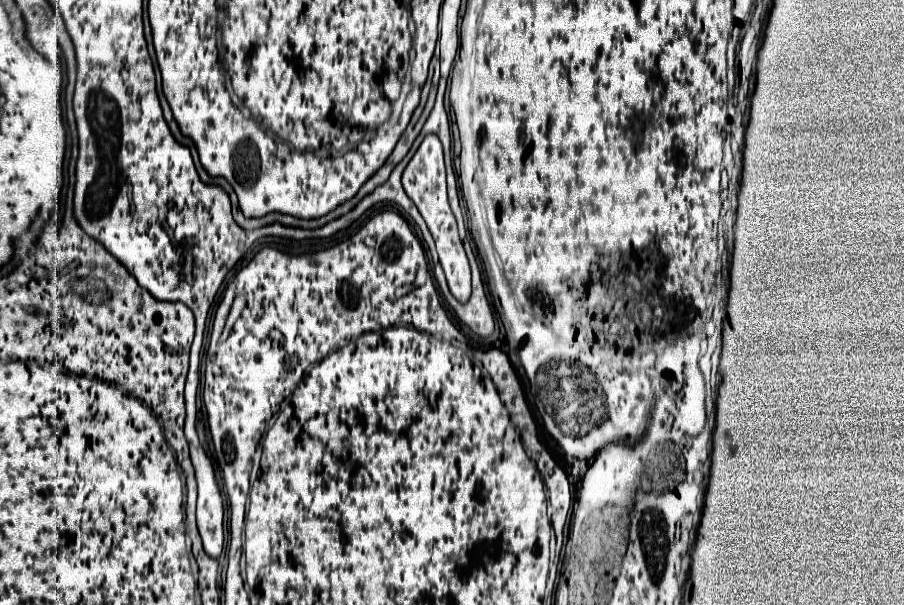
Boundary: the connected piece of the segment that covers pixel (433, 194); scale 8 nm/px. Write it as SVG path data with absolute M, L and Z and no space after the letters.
M426 135L424 141L420 143L418 151L414 153L414 157L410 159L410 163L406 165L404 173L402 173L402 185L406 195L414 201L414 205L418 207L418 211L422 213L434 241L436 241L436 249L440 255L440 263L442 269L446 273L446 281L448 287L452 291L452 295L460 301L466 303L470 299L472 287L470 287L470 265L468 265L468 257L464 253L462 241L458 237L458 229L456 229L456 219L450 211L448 205L448 197L446 197L446 173L444 173L444 157L442 157L442 143L438 139L438 135Z

